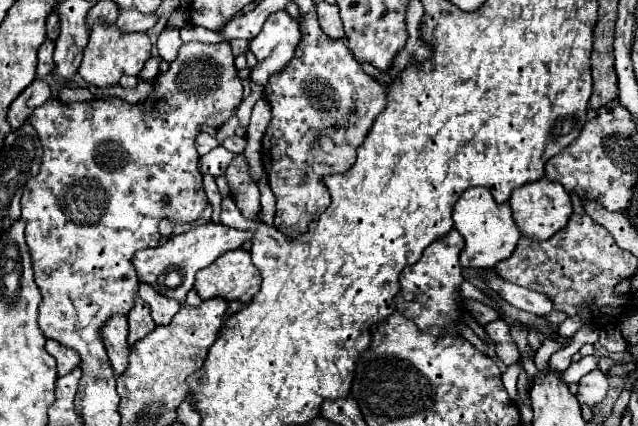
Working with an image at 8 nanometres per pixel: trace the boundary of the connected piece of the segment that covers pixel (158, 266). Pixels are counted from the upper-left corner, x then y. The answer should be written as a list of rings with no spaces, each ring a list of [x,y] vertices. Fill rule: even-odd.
[[[208,222],[208,224],[204,224],[204,226],[194,226],[194,228],[192,228],[190,232],[186,232],[186,234],[172,236],[164,246],[146,248],[146,250],[136,252],[134,258],[132,258],[132,266],[136,268],[138,282],[144,282],[144,284],[154,286],[154,290],[160,292],[160,294],[166,296],[166,298],[184,302],[188,290],[194,286],[194,274],[196,274],[200,268],[210,266],[210,264],[212,264],[216,258],[220,258],[222,254],[240,248],[244,242],[250,240],[250,236],[252,236],[252,232],[236,230],[236,228],[228,228],[228,226],[224,226],[224,224]],[[170,272],[178,272],[178,274],[180,274],[180,278],[182,278],[180,286],[168,288],[168,286],[164,284],[164,280],[166,280],[166,276],[168,276]]]

